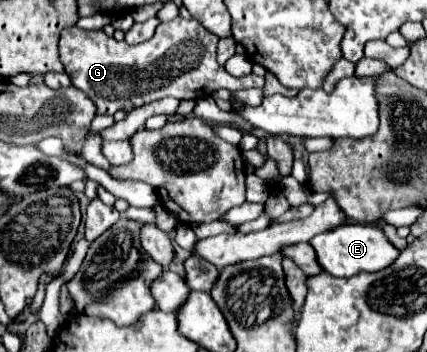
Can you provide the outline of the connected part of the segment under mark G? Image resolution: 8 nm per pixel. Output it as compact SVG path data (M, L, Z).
M172 20L160 24L150 40L138 46L116 42L102 30L84 30L78 26L64 28L60 34L60 60L72 86L86 92L96 104L96 114L116 114L118 110L134 110L154 100L172 96L176 100L200 100L212 96L216 90L226 88L230 92L264 86L264 78L249 74L234 78L224 66L216 62L218 36L208 32L196 20Z

